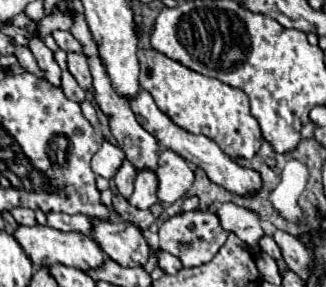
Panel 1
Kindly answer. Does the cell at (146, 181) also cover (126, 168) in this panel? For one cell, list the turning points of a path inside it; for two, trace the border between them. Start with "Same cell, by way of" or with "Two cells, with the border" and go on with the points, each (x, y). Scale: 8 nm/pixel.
Two cells, with the border (129, 200), (134, 191), (134, 182), (138, 172)

